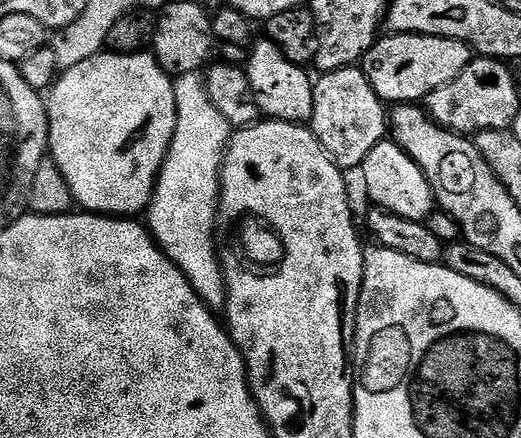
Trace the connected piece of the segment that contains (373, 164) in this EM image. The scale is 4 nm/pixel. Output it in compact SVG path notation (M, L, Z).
M392 138L381 140L371 153L361 162L359 168L361 179L365 182L365 191L373 202L374 208L389 211L395 217L403 217L407 221L426 222L435 210L433 190L419 165L411 161L411 157Z

